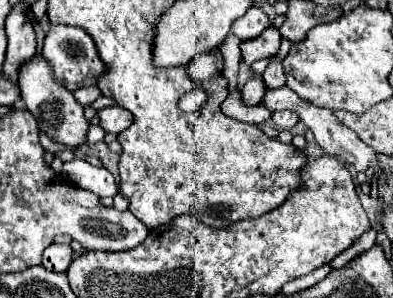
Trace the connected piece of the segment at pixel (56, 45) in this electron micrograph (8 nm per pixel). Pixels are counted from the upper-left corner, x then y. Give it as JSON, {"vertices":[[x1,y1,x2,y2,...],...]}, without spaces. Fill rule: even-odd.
{"vertices":[[52,25,44,39,42,57,52,67,52,75,56,83,64,83,68,91,76,91,80,87,92,87,98,83,98,77,106,73,106,67,98,55,98,49,92,41,92,37,80,29,70,25]]}

